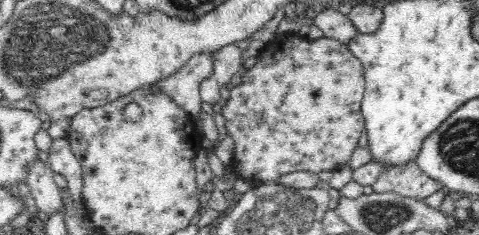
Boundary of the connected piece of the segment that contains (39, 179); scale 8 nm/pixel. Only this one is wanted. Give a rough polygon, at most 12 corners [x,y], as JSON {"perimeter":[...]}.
{"perimeter":[[38,159],[26,183],[49,218],[63,207],[53,173]]}

